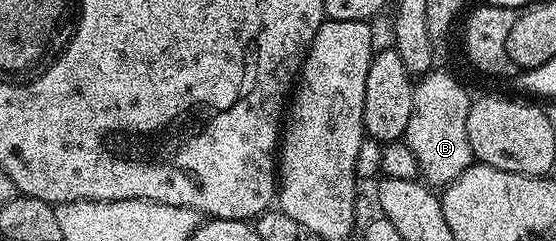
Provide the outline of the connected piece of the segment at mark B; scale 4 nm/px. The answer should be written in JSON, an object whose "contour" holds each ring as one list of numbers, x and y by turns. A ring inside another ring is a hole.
{"contour":[[438,68,428,70,414,83,414,88,413,112,409,116,405,141,413,156,417,156,420,175,432,187,446,188,473,164,467,131,473,98,449,71]]}

